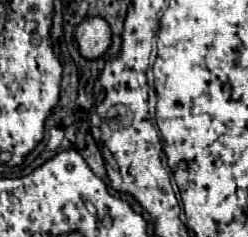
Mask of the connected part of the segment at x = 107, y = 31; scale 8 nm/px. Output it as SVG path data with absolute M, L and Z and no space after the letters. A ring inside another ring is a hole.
M99 16L83 20L77 26L75 36L77 36L77 42L79 42L79 52L89 60L101 58L111 46L111 28Z

